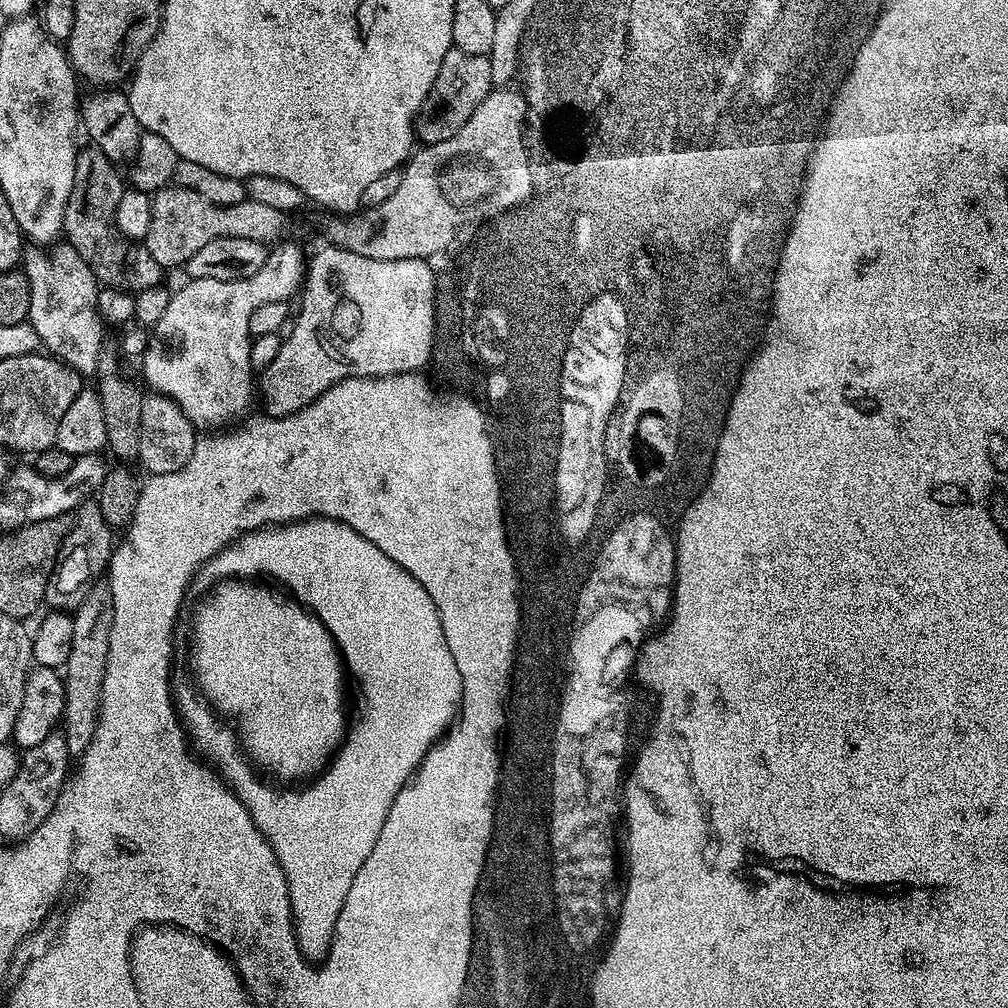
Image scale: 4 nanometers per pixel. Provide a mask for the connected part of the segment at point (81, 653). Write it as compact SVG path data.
M97 582L84 596L84 601L71 613L73 637L69 660L63 664L64 715L62 731L69 757L79 758L92 745L94 730L100 721L102 678L106 674L106 658L110 654L110 630L114 626L112 592L107 583Z

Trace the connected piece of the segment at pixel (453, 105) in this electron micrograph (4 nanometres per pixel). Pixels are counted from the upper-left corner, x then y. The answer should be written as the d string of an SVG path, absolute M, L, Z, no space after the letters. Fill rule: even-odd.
M454 46L446 58L442 58L442 66L438 66L438 78L434 78L434 86L422 102L414 121L414 136L421 145L446 142L446 138L454 138L454 134L458 134L462 126L470 122L470 114L482 106L481 96L487 92L490 83L488 59L488 56L466 54Z

